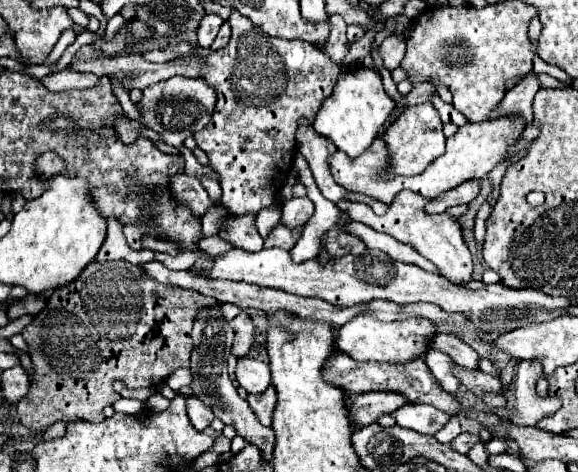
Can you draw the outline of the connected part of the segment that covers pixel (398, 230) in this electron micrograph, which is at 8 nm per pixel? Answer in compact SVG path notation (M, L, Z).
M402 191L402 195L394 199L388 211L380 216L375 215L371 207L364 203L339 201L336 205L352 220L362 222L380 233L392 235L394 239L414 247L420 255L424 255L428 261L432 261L440 269L440 275L460 285L462 281L468 281L472 277L472 255L462 239L460 223L456 217L446 215L446 213L444 215L424 213L426 203L430 203L430 199L422 199L422 195L414 195L412 191Z

